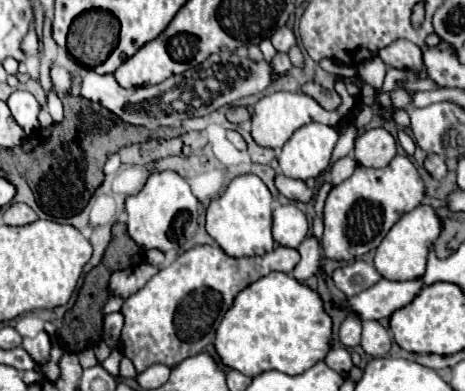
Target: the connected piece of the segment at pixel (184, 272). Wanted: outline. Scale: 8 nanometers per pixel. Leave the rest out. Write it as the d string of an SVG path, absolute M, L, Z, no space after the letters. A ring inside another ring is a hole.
M220 246L190 248L178 256L176 262L152 276L144 288L126 298L122 306L126 322L120 336L124 356L130 358L136 372L142 374L154 364L174 368L182 358L200 354L212 344L222 316L228 312L240 290L270 272L290 274L298 260L298 250L286 246L278 246L264 256L252 258L232 258Z

